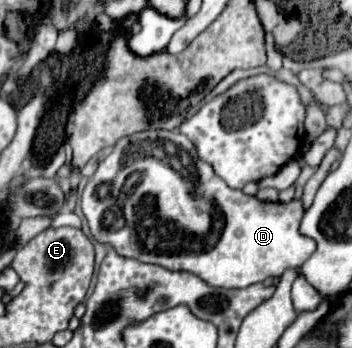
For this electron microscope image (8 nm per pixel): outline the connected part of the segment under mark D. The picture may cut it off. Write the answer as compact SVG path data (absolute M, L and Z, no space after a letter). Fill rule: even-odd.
M147 130L119 140L113 152L99 162L97 172L89 178L81 196L81 208L93 238L111 244L121 256L159 264L167 270L185 270L199 276L209 286L219 288L247 288L269 276L279 278L287 268L301 266L315 252L315 242L299 236L299 222L303 216L301 200L291 200L287 204L261 202L241 190L231 190L219 176L215 176L207 162L197 158L195 146L179 130ZM217 218L221 218L223 228L217 238L209 242Z

